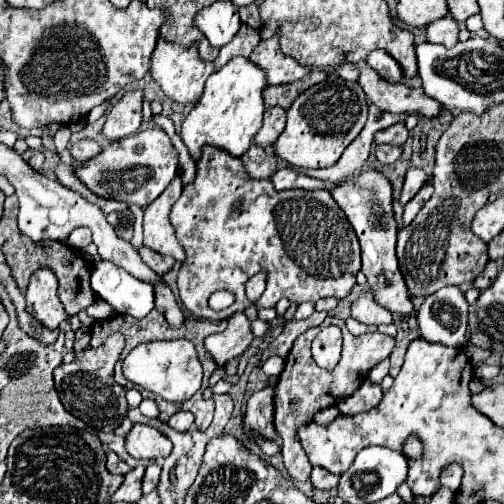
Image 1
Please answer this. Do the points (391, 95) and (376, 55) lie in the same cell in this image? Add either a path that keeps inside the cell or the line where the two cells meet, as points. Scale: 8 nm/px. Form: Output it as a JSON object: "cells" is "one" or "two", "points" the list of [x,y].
{"cells":"two","points":[[365,61],[369,66],[373,67],[373,70],[377,71],[377,74],[385,78],[387,82],[403,82]]}

